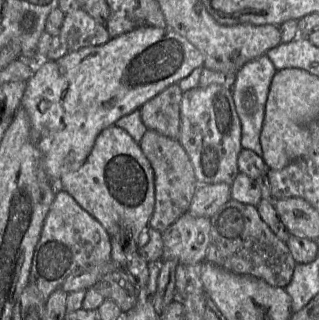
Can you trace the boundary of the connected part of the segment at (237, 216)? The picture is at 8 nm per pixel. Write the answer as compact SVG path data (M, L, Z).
M230 199L210 220L207 262L239 275L262 279L271 286L285 288L290 283L297 262L286 243L274 234L254 205Z

